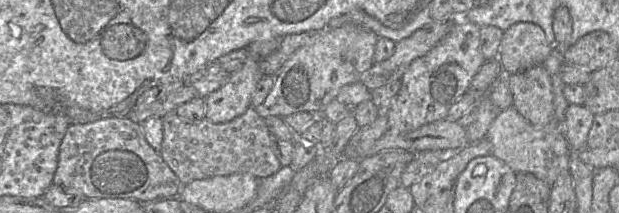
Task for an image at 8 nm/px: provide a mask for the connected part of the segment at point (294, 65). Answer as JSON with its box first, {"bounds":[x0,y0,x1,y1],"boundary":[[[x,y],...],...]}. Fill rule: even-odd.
{"bounds":[254,24,379,118],"boundary":[[[345,24],[338,28],[329,29],[326,27],[321,31],[308,33],[312,33],[309,41],[287,59],[274,76],[274,85],[265,101],[254,107],[262,118],[269,116],[283,118],[297,112],[310,112],[315,115],[321,115],[324,107],[336,98],[341,87],[359,82],[361,76],[373,65],[375,45],[379,37],[371,30],[354,24]]]}

